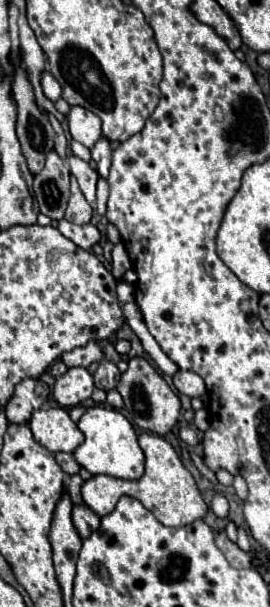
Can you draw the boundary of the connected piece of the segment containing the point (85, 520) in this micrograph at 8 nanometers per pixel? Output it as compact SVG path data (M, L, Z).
M85 504L73 506L71 516L73 516L73 524L81 538L89 538L89 534L93 534L101 526L101 518L93 510L89 510L89 506Z

